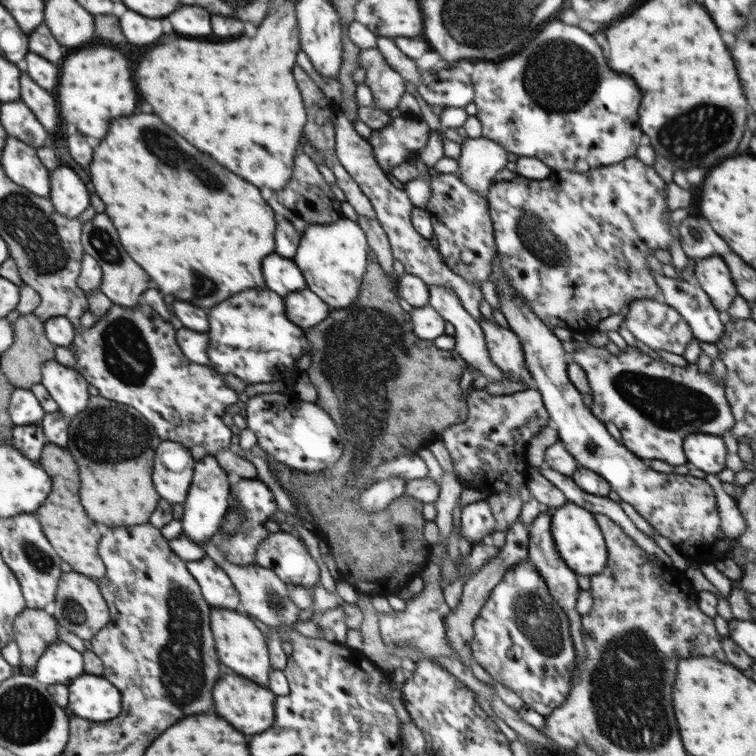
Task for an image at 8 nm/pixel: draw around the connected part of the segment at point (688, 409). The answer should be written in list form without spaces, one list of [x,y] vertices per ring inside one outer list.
[[[584,342],[571,352],[571,359],[576,362],[586,373],[590,394],[593,395],[590,410],[598,420],[606,424],[613,422],[620,430],[624,446],[641,459],[657,458],[668,464],[682,466],[688,464],[683,451],[684,439],[689,434],[706,433],[723,436],[726,431],[734,428],[730,404],[726,400],[724,392],[724,377],[720,377],[720,383],[716,382],[713,370],[709,373],[699,371],[698,362],[688,363],[685,367],[674,366],[667,361],[652,359],[640,350],[627,347],[626,352],[620,352],[617,356],[610,354],[606,347],[596,348],[589,342]]]

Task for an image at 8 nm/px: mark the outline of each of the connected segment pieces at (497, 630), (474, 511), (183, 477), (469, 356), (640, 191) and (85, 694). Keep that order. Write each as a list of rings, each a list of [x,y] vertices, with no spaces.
[[[525,562],[519,563],[507,570],[502,581],[490,592],[486,602],[482,605],[482,609],[478,612],[477,618],[474,620],[474,638],[471,642],[471,652],[476,662],[494,678],[494,680],[502,686],[514,691],[525,702],[525,706],[547,717],[566,700],[571,690],[571,682],[574,679],[573,672],[576,666],[576,648],[572,644],[572,632],[570,632],[569,621],[567,615],[562,611],[561,606],[549,594],[547,585],[540,577],[534,566],[529,566]]]
[[[486,499],[464,506],[461,510],[462,536],[472,546],[482,542],[484,536],[492,534],[496,528],[496,519]]]
[[[161,441],[156,447],[152,482],[160,499],[172,504],[185,502],[193,481],[195,460],[190,449],[172,441]]]
[[[430,286],[429,305],[444,318],[445,322],[450,322],[454,326],[454,330],[456,331],[454,331],[453,337],[456,341],[456,346],[454,346],[453,350],[457,353],[458,358],[462,358],[466,364],[470,364],[472,368],[478,368],[480,370],[483,383],[500,382],[500,380],[505,379],[505,374],[502,373],[502,369],[498,368],[492,362],[492,359],[490,359],[480,322],[464,308],[462,302],[460,302],[460,298],[450,288],[446,288],[446,286]]]
[[[628,157],[622,162],[613,165],[594,167],[586,172],[572,172],[566,169],[552,171],[545,179],[528,182],[526,177],[516,177],[509,181],[492,182],[485,200],[489,205],[490,219],[492,220],[495,247],[500,257],[502,271],[510,283],[514,293],[520,295],[526,305],[534,314],[544,321],[550,330],[564,325],[572,331],[589,333],[596,330],[598,323],[612,314],[618,314],[630,301],[640,298],[659,298],[660,288],[650,267],[648,256],[654,250],[670,250],[672,247],[672,233],[670,234],[671,211],[667,208],[666,199],[667,183],[656,173],[652,165],[646,165],[638,157]]]
[[[83,674],[70,685],[68,707],[72,713],[91,722],[106,722],[121,711],[121,695],[102,675]]]

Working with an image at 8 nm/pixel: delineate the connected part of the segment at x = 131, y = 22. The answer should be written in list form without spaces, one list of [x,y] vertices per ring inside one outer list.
[[[126,10],[120,16],[120,26],[122,26],[126,40],[132,42],[132,44],[150,44],[150,42],[156,42],[162,36],[160,20],[140,16],[132,10]]]

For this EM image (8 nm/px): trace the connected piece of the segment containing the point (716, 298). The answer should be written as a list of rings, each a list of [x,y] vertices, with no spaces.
[[[714,255],[699,259],[695,264],[695,276],[701,289],[711,298],[716,310],[719,310],[721,320],[726,321],[728,308],[738,296],[726,264],[722,264],[722,260]]]

